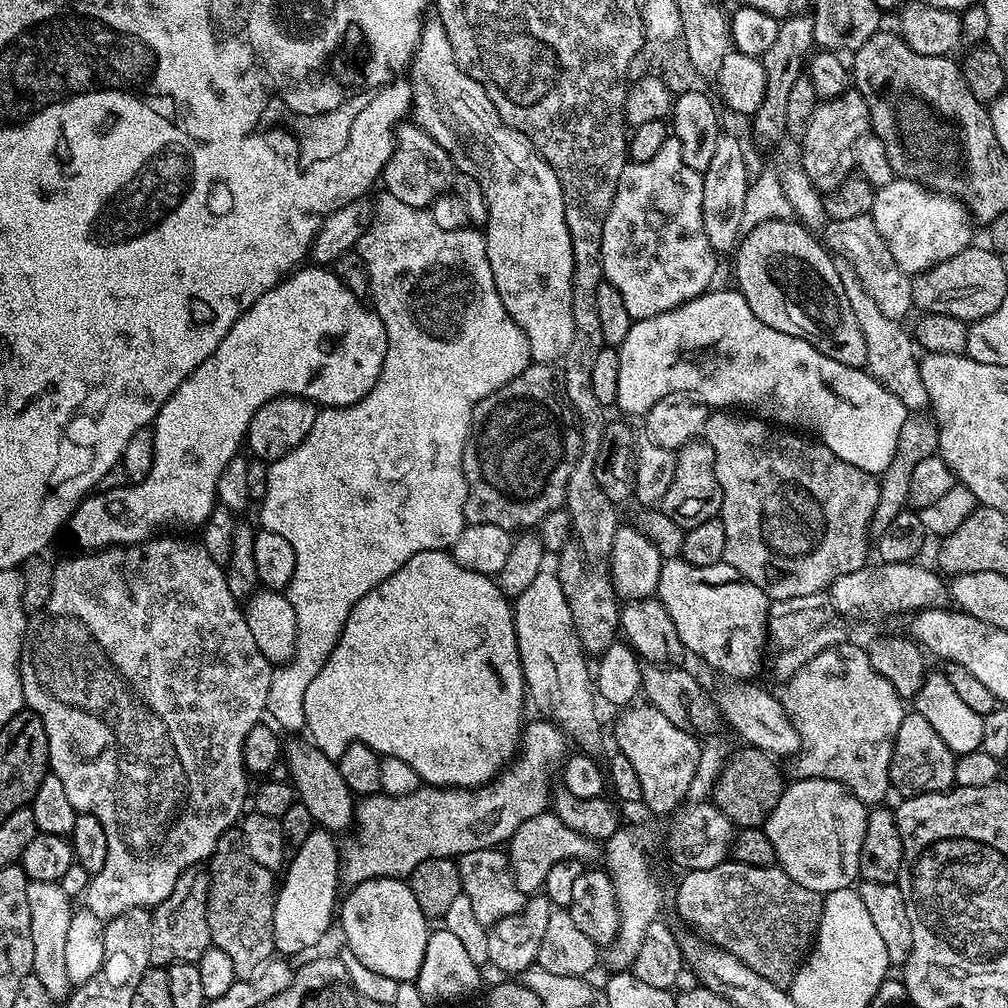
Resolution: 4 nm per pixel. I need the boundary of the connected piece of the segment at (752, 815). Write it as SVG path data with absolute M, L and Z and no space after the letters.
M744 746L741 749L741 752L733 751L724 763L720 777L712 785L710 800L722 810L722 814L726 814L726 818L730 818L737 829L759 828L783 794L786 780L780 777L780 770L773 757L757 748Z

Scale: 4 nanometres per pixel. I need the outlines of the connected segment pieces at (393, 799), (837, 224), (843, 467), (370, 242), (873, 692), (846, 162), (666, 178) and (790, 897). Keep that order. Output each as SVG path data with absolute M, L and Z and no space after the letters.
M535 718L536 720L529 719L523 725L520 733L520 747L514 759L505 767L504 771L496 777L495 780L480 785L479 788L473 790L471 788L438 788L435 786L421 786L408 796L386 796L383 794L373 794L371 796L363 797L355 805L354 808L354 829L356 828L356 837L349 842L348 845L339 849L339 879L345 885L353 886L363 882L366 879L378 879L380 877L411 877L412 871L418 867L422 862L426 862L431 856L447 856L449 858L459 858L462 854L466 854L470 850L478 850L479 848L500 848L507 845L511 840L514 830L518 830L518 826L522 822L526 822L530 818L534 818L538 814L549 811L550 808L550 791L548 787L551 786L552 780L552 767L559 765L565 759L566 751L564 752L564 743L566 737L562 729L557 724L552 723L551 720L543 718Z
M871 215L828 220L822 229L822 240L833 257L845 260L854 270L854 274L858 274L866 294L874 298L878 310L882 310L886 318L903 321L904 315L910 310L913 311L913 277L903 272L894 262L894 256L890 254L882 234L878 234L878 226L874 226Z
M716 410L704 423L702 439L708 443L710 450L714 450L714 474L718 478L718 486L722 490L722 506L720 507L719 520L726 532L726 550L724 551L723 563L734 566L743 580L754 582L758 590L762 590L772 600L791 600L793 602L812 598L815 592L823 593L842 574L850 574L854 570L865 567L864 560L870 556L870 525L874 506L878 504L880 493L879 479L873 473L866 470L858 470L858 466L850 466L850 462L842 462L834 450L830 450L825 444L815 438L805 438L792 430L781 430L771 423L759 418L753 418L748 414L733 414L728 410Z
M387 190L381 191L380 197L375 197L374 200L374 215L370 223L365 227L364 233L360 236L358 245L358 253L365 263L366 270L369 271L369 288L371 307L380 315L382 322L386 326L386 338L388 339L388 349L386 350L386 358L382 362L382 370L378 374L378 382L370 390L370 394L366 394L366 398L362 398L357 404L352 404L348 408L320 408L314 418L314 426L310 426L310 434L306 434L306 438L294 450L290 450L290 454L286 454L282 458L271 461L268 466L268 481L266 482L266 494L264 499L259 501L260 508L260 528L272 530L274 534L282 534L282 538L286 538L286 542L290 542L290 546L294 546L294 576L290 578L286 595L294 608L294 617L297 618L296 638L292 650L292 656L286 664L279 665L276 671L273 671L272 681L270 682L270 690L266 694L266 712L270 717L271 723L277 729L283 730L288 734L300 734L306 728L306 710L304 703L306 702L306 690L310 687L310 682L314 682L314 677L317 676L318 670L322 670L322 666L326 666L326 662L330 658L330 654L334 650L334 646L340 637L340 631L346 626L346 618L348 612L366 595L370 590L374 590L374 586L378 586L386 578L390 578L390 574L394 574L394 570L398 570L406 561L414 554L422 554L422 550L448 550L458 538L458 534L462 534L462 530L466 526L464 519L464 507L466 506L466 494L468 487L466 486L466 478L462 470L462 454L466 446L466 438L468 431L472 429L472 412L476 408L477 402L482 398L486 398L490 394L494 394L502 386L506 386L506 382L510 382L514 378L518 378L518 374L522 374L522 370L526 370L528 365L533 363L532 355L530 354L530 346L526 342L526 334L522 334L522 330L514 322L514 318L510 318L510 314L506 314L506 306L502 306L502 298L498 298L498 286L494 286L494 274L490 270L490 258L486 254L486 242L484 241L483 231L477 230L475 227L459 228L458 230L442 230L438 226L438 222L434 222L431 211L415 208L414 206L406 206L406 202L398 202L398 198L394 198Z
M845 642L814 654L804 666L788 680L783 681L784 693L779 693L780 705L784 708L794 730L798 732L800 750L794 757L795 775L800 778L822 778L833 780L849 788L866 806L876 806L890 792L888 771L894 750L894 738L906 711L905 701L870 666L870 658L863 647Z
M855 90L843 92L833 100L820 100L814 114L810 118L810 126L806 126L806 134L799 141L799 167L810 178L810 182L821 194L832 192L853 171L856 159L852 147L858 138L869 135L868 107L862 94Z
M669 138L662 142L662 150L654 154L646 162L629 162L625 164L622 174L618 178L616 193L612 199L610 210L606 214L606 222L602 226L602 270L604 271L604 280L622 294L622 302L626 305L626 310L630 314L633 322L654 318L663 312L674 310L686 302L690 302L695 296L701 296L702 293L709 291L713 287L712 279L716 276L717 253L713 252L710 242L706 238L706 230L702 226L702 194L704 193L704 177L701 173L690 170L686 162L682 162L682 146L675 138Z
M725 862L710 866L710 870L685 871L681 876L684 877L676 888L676 912L693 928L689 928L693 933L699 934L709 945L729 952L770 982L783 985L791 981L820 928L821 893L798 886L798 882L794 882L794 878L790 878L779 866L763 868Z

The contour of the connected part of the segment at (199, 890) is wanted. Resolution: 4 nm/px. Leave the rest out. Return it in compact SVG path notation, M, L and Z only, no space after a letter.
M197 866L182 870L174 890L161 904L151 909L152 921L148 927L150 938L149 965L167 966L186 962L194 964L212 944L212 935L208 925L208 870Z

